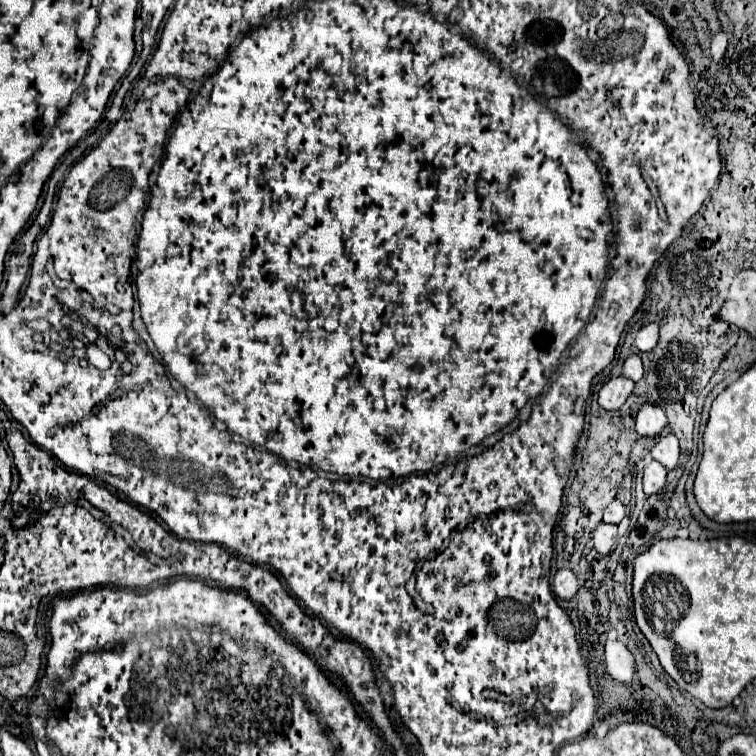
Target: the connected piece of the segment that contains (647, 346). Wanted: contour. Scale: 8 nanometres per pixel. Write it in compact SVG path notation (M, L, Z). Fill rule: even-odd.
M648 324L642 326L636 332L636 346L640 352L650 352L658 342L658 324Z

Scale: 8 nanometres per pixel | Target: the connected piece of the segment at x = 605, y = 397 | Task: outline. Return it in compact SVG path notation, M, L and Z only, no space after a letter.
M624 376L612 378L602 386L602 390L598 394L598 402L604 410L610 410L610 412L620 410L620 406L626 402L626 398L632 394L632 390L634 390L634 384L628 378L624 378Z

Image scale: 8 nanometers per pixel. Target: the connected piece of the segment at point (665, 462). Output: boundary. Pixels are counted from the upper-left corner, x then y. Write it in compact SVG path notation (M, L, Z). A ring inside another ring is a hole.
M668 434L668 436L660 438L656 442L656 446L652 448L652 458L656 462L660 462L666 470L676 468L678 456L680 456L680 446L678 446L678 438L674 434Z

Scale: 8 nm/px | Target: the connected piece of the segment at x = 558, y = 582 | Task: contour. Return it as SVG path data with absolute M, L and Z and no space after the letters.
M558 570L554 576L554 594L562 600L574 600L578 592L578 578L572 570Z

